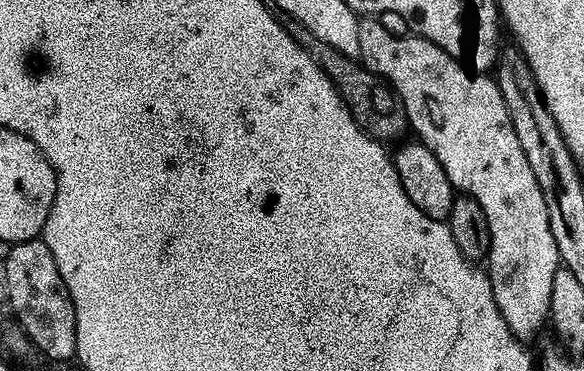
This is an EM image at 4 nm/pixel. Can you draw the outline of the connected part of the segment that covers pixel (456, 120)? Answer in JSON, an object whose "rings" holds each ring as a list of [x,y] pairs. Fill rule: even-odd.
{"rings":[[[376,16],[360,18],[359,61],[369,72],[379,75],[400,99],[411,133],[416,133],[413,135],[429,146],[434,156],[438,156],[438,164],[442,164],[453,187],[461,195],[482,204],[486,224],[490,224],[492,243],[488,249],[486,273],[494,288],[494,300],[513,336],[529,340],[549,321],[550,288],[554,284],[554,272],[562,269],[562,263],[558,244],[554,244],[554,232],[550,232],[550,216],[546,212],[542,188],[538,188],[538,180],[534,180],[534,172],[530,169],[530,160],[526,160],[526,152],[522,152],[522,144],[518,144],[500,83],[487,73],[473,72],[459,58],[452,58],[430,40],[391,34],[380,22],[383,21]]]}

